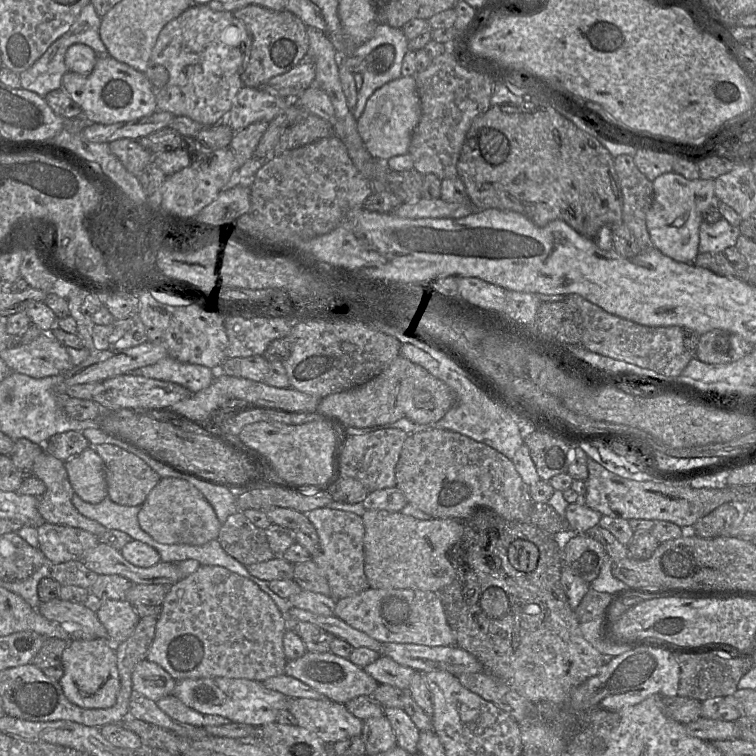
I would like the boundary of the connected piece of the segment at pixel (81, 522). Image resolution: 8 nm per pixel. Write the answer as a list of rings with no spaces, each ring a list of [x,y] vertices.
[[[42,452],[33,463],[33,475],[42,480],[46,491],[38,498],[38,511],[48,523],[63,524],[102,535],[107,528],[82,515],[72,503],[73,488],[64,462]]]

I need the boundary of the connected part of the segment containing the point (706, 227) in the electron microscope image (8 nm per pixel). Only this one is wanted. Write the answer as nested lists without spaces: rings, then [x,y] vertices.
[[[724,217],[712,224],[702,221],[699,226],[698,253],[723,253],[727,247],[736,244],[737,238],[740,234],[739,227],[732,226]]]

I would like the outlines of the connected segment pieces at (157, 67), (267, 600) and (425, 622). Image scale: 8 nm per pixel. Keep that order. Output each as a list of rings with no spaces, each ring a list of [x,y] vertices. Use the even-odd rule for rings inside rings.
[[[193,4],[162,28],[144,72],[156,98],[157,111],[189,117],[203,127],[225,121],[237,93],[244,86],[241,74],[248,63],[250,50],[249,30],[232,12],[215,11],[207,4]]]
[[[200,565],[194,573],[184,577],[169,588],[169,592],[162,604],[162,612],[156,623],[155,637],[147,653],[146,660],[160,665],[176,680],[185,678],[228,677],[244,678],[262,682],[270,677],[282,675],[285,672],[285,666],[288,660],[283,649],[283,636],[286,629],[288,629],[288,625],[284,620],[281,611],[271,597],[257,584],[224,567]]]
[[[368,588],[360,593],[336,599],[334,616],[381,643],[456,645],[455,635],[447,623],[438,592]]]

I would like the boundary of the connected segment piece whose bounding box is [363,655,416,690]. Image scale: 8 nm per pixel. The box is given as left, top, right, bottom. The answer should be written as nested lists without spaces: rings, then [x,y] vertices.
[[[380,655],[373,663],[363,667],[364,671],[372,676],[379,684],[389,684],[401,690],[407,690],[414,669],[395,662],[388,656]]]

